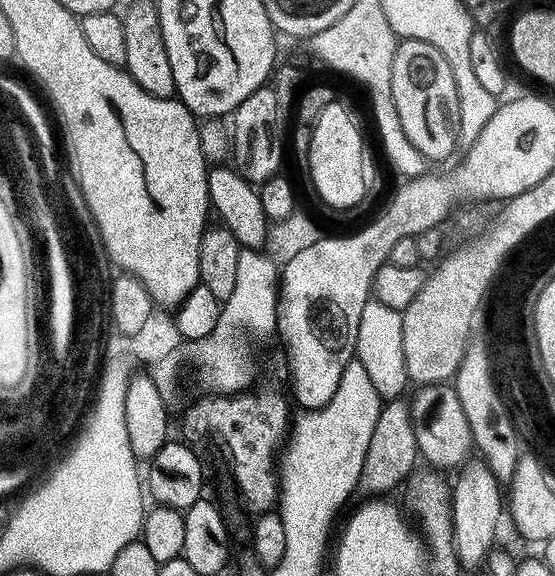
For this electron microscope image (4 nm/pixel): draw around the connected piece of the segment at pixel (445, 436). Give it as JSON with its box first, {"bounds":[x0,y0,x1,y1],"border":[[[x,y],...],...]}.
{"bounds":[408,382,474,470],"border":[[[445,382],[424,384],[417,391],[414,401],[410,400],[408,405],[410,415],[413,417],[421,459],[423,461],[426,459],[430,463],[427,465],[438,470],[446,470],[442,468],[461,469],[471,459],[470,452],[472,454],[474,442],[456,390]]]}

